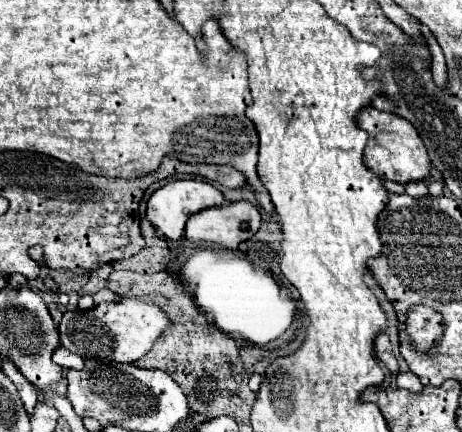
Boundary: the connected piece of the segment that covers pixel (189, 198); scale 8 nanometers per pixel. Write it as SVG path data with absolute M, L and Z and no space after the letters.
M184 179L184 181L170 181L166 183L164 187L160 187L148 201L148 209L146 209L146 217L150 221L150 225L154 229L158 229L162 233L164 239L180 239L184 235L184 227L186 227L186 221L204 211L204 209L210 209L210 207L220 207L220 205L226 205L226 199L224 195L212 187L210 183L206 181L198 181L198 179Z

